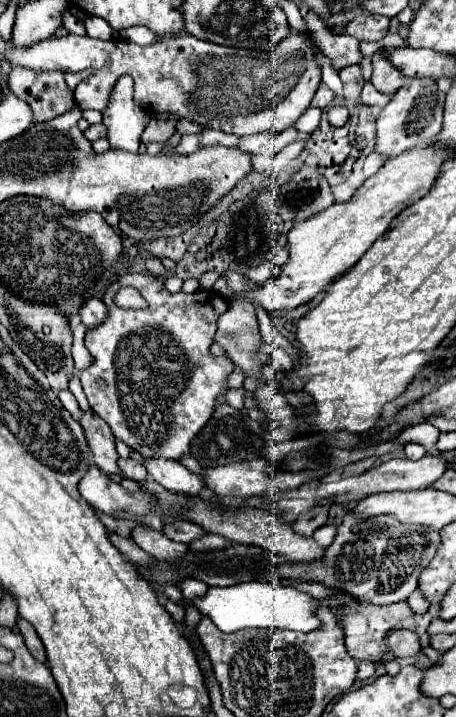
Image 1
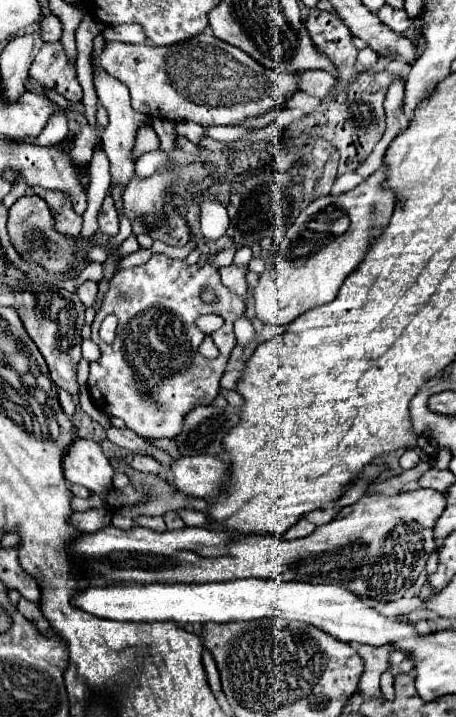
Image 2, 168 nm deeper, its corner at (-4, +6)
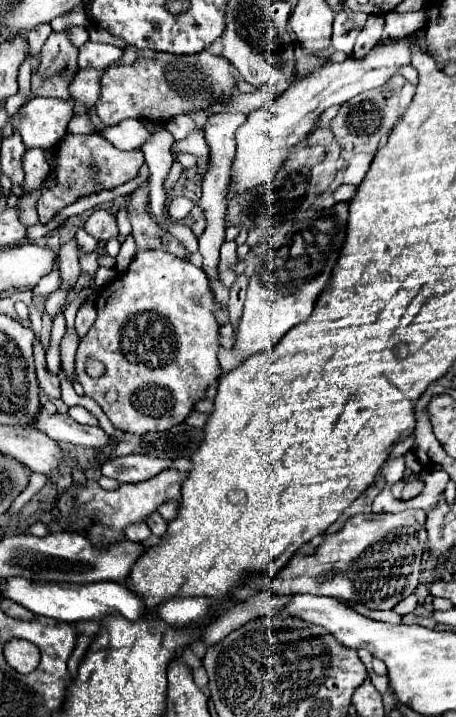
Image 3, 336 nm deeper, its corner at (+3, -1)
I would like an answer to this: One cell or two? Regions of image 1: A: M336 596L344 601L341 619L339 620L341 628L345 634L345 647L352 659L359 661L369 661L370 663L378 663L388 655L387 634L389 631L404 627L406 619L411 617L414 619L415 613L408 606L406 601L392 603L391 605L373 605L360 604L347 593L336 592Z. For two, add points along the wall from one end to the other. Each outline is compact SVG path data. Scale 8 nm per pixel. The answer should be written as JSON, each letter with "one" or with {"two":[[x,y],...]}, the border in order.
{"A":"one"}

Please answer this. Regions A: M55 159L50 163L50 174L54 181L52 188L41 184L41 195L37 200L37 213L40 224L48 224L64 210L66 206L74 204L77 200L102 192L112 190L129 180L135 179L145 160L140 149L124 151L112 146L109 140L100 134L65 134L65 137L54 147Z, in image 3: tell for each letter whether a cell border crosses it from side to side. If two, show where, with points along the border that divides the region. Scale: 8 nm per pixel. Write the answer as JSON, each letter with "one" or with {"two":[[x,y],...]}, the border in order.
{"A":"one"}

